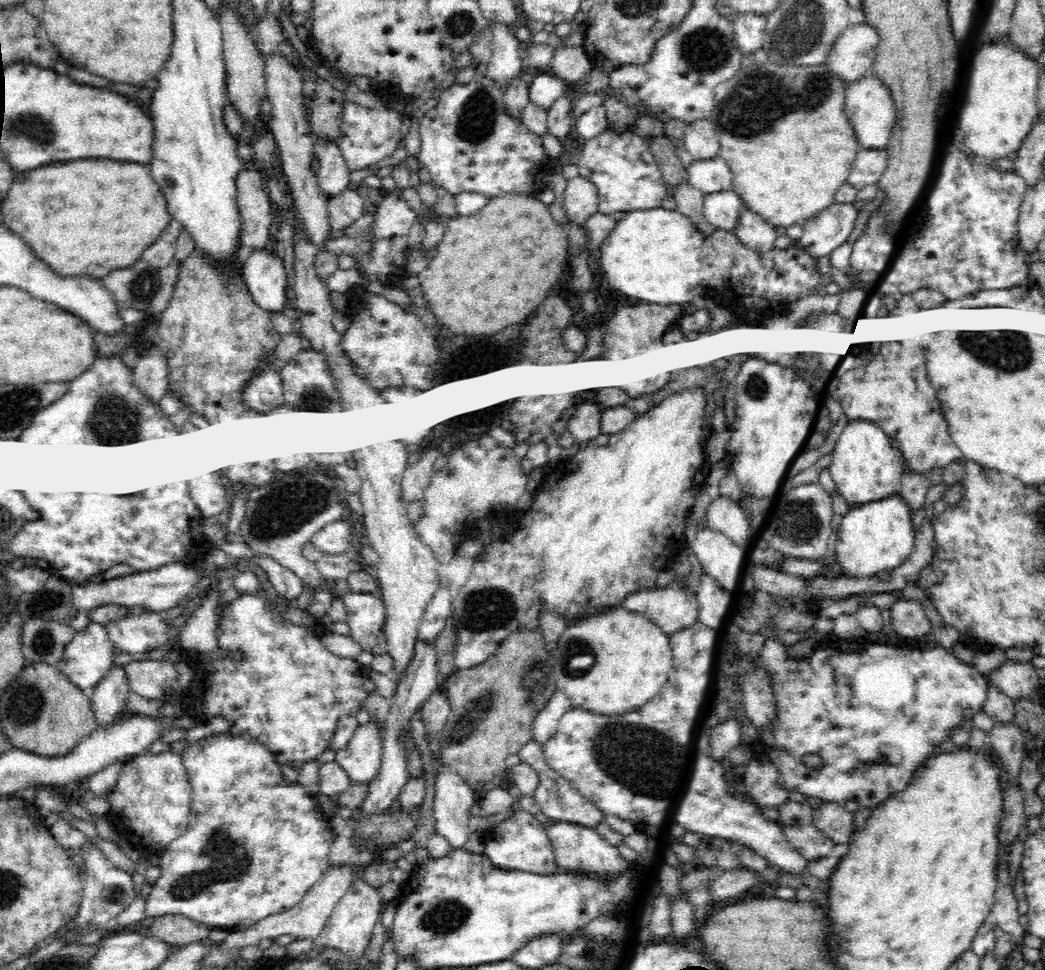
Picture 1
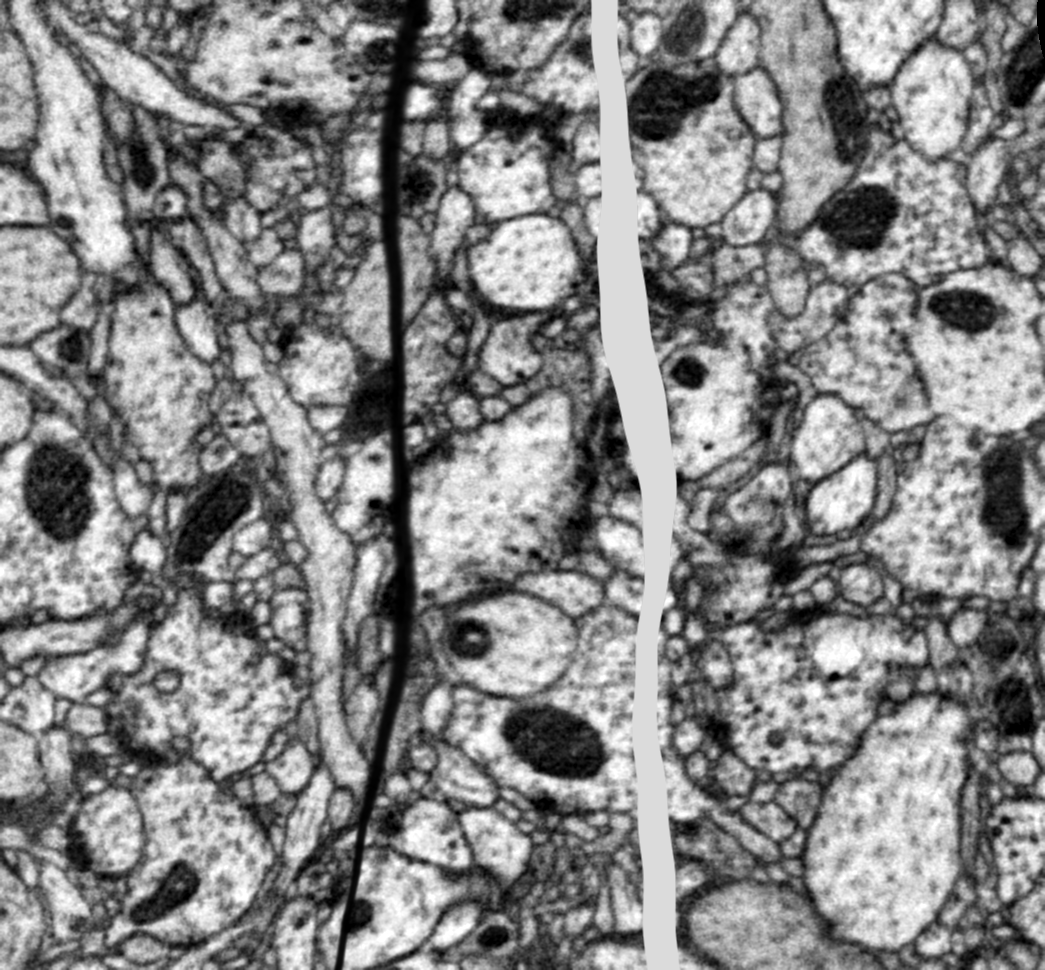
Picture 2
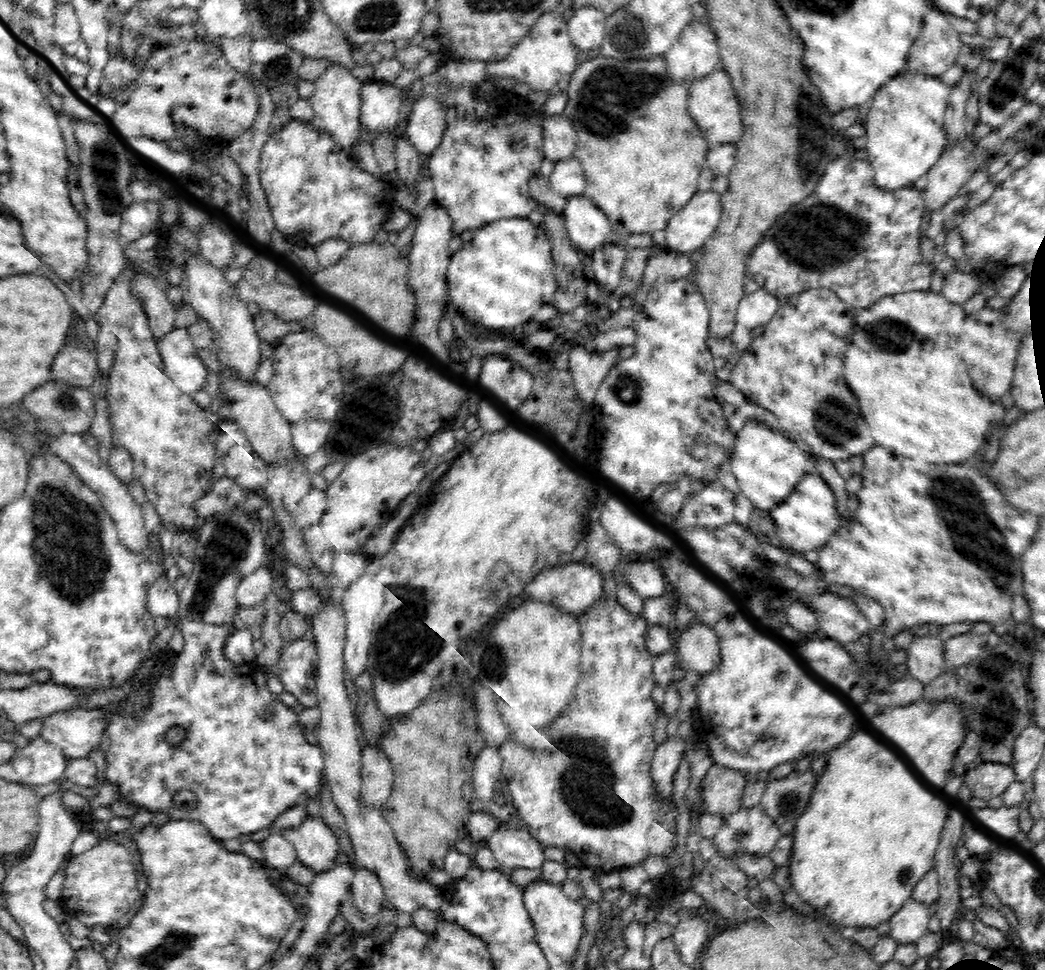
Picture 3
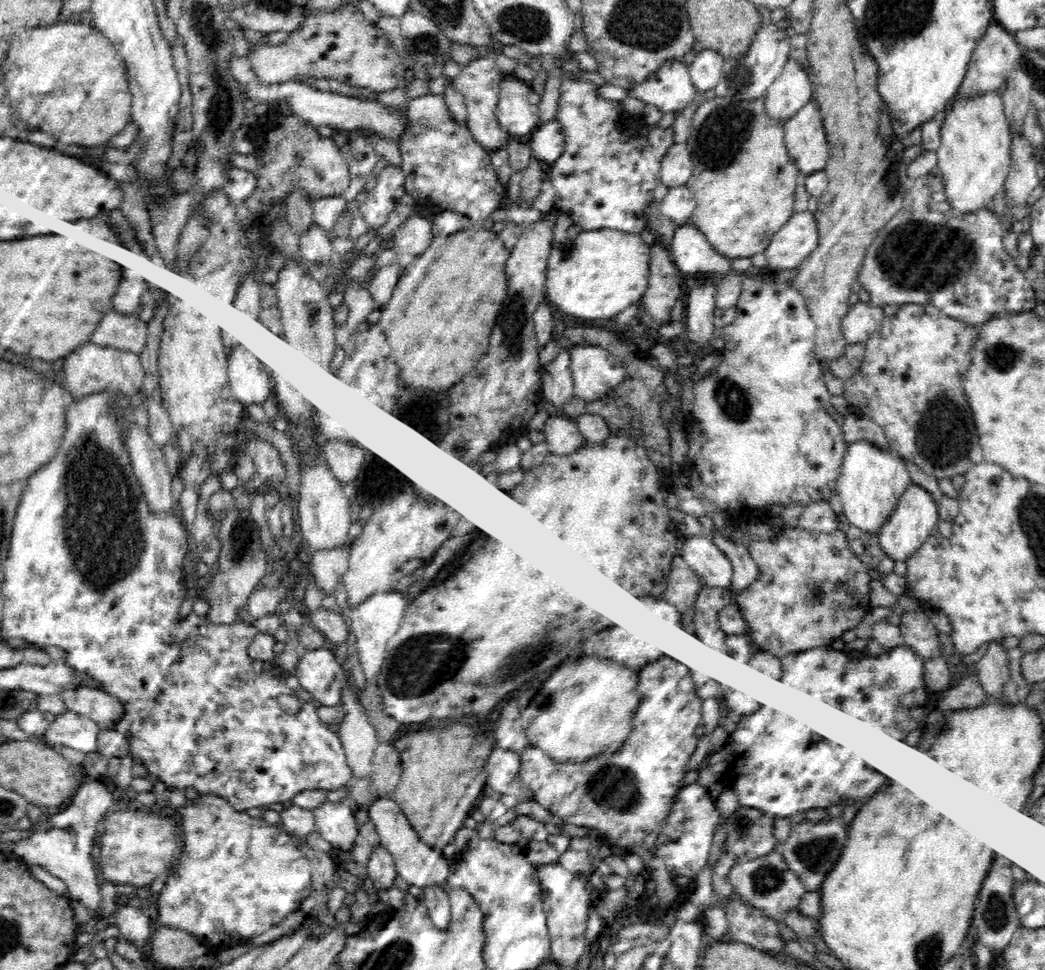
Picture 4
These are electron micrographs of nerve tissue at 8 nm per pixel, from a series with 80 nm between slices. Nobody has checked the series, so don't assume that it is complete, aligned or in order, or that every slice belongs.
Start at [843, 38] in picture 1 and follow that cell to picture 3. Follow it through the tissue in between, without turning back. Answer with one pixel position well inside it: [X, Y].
[698, 55]

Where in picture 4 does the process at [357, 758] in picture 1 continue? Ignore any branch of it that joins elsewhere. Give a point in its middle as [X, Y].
[335, 821]

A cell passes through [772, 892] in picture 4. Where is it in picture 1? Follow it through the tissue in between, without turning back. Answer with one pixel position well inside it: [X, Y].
[813, 843]

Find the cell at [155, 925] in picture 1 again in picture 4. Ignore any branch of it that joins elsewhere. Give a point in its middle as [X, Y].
[175, 950]

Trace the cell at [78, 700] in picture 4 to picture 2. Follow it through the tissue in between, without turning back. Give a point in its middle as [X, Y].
[73, 677]

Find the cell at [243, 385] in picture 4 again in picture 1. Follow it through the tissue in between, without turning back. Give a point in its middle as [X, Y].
[265, 277]

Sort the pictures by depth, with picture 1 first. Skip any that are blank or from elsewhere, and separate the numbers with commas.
1, 2, 3, 4

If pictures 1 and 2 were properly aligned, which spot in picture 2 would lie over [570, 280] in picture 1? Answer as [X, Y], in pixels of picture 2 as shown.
[446, 292]

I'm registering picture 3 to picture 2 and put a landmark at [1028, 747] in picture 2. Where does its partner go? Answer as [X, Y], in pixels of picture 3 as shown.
[1002, 755]

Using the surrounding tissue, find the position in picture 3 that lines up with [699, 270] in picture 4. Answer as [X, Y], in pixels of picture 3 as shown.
[601, 256]

